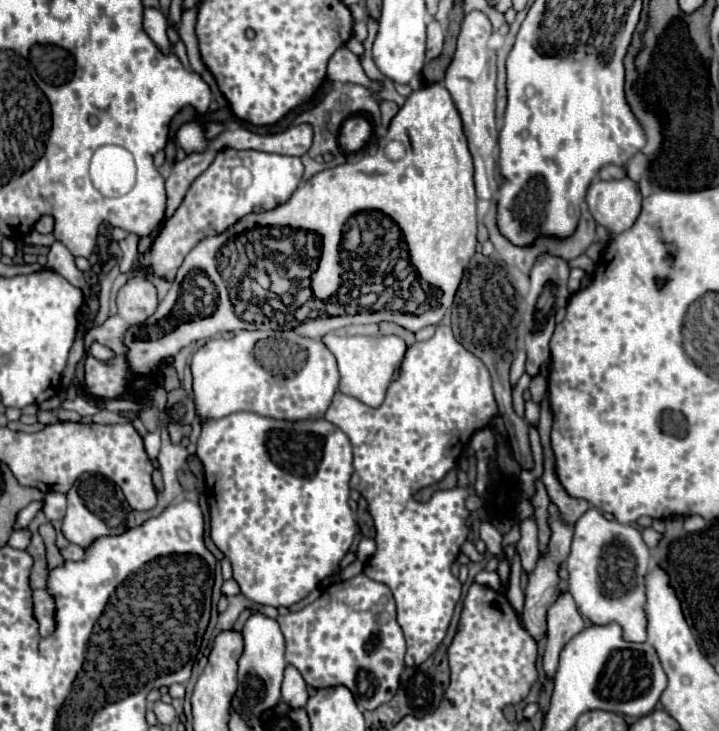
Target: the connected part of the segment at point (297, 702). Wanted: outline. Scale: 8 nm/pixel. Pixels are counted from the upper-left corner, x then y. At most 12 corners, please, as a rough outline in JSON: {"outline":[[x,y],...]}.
{"outline":[[286,666],[282,700],[290,708],[304,708],[306,682],[296,668]]}

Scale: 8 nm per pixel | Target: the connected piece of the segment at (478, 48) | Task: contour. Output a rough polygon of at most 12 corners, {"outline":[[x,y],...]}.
{"outline":[[482,12],[464,18],[446,70],[478,200],[498,184],[496,54]]}

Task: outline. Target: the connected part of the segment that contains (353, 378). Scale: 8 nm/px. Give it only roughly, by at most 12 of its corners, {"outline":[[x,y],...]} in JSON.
{"outline":[[336,336],[338,392],[384,402],[406,354],[400,336]]}

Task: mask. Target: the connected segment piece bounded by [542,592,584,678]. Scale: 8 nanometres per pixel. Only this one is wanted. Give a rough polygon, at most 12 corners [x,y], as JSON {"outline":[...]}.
{"outline":[[566,592],[548,608],[542,668],[554,676],[562,648],[584,630]]}

